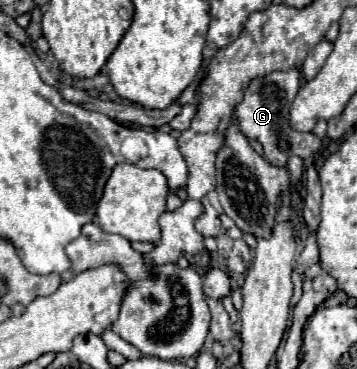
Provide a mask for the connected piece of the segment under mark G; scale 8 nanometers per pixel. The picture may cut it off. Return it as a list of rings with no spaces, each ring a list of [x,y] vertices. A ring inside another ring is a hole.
[[[290,68],[286,72],[270,72],[266,76],[254,78],[250,82],[250,86],[244,90],[242,102],[234,108],[234,116],[240,124],[242,134],[250,140],[258,140],[264,148],[264,158],[272,166],[278,166],[278,168],[286,166],[286,160],[290,154],[296,154],[302,160],[310,160],[322,148],[322,140],[318,136],[314,136],[312,132],[304,134],[304,132],[296,132],[292,128],[286,128],[286,114],[290,110],[290,104],[292,104],[300,84],[302,84],[300,68]]]

